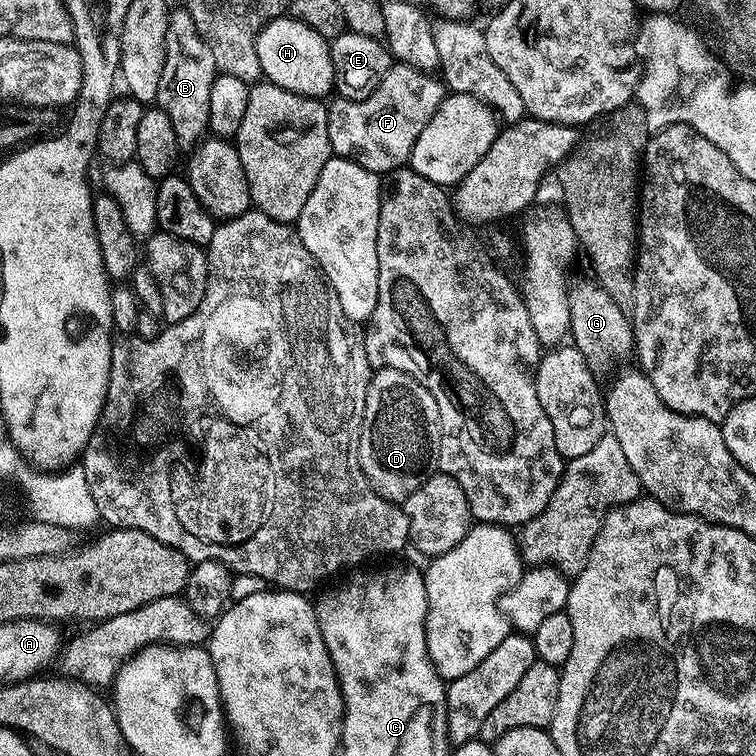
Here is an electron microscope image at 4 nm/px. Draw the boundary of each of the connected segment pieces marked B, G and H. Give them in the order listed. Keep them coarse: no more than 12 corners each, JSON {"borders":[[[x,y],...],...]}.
{"borders":[[[187,7],[168,13],[155,103],[181,149],[205,139],[214,54]],[[599,284],[568,290],[571,343],[592,372],[634,345],[629,313]],[[290,14],[258,34],[260,71],[290,94],[335,89],[332,45]]]}

